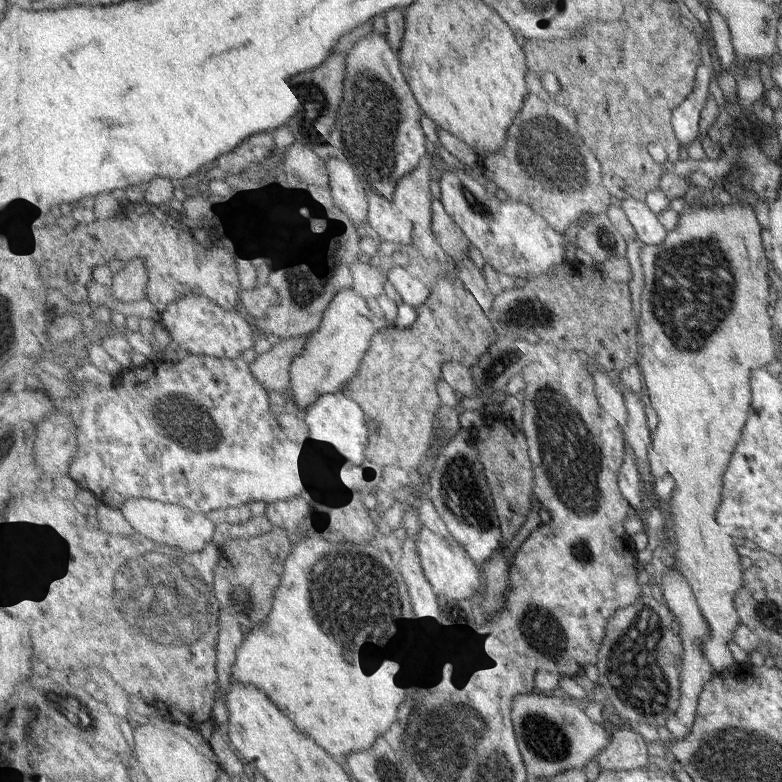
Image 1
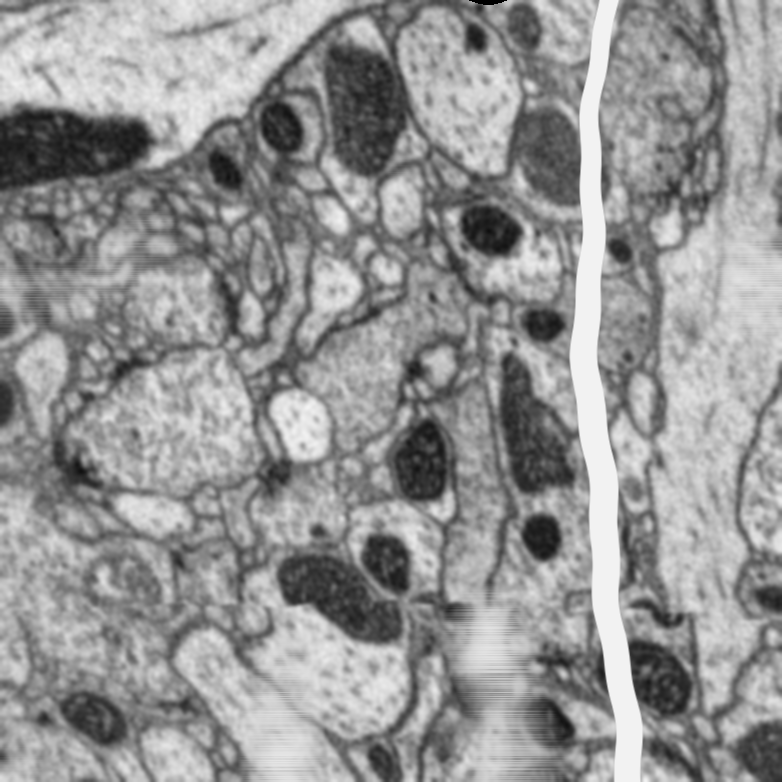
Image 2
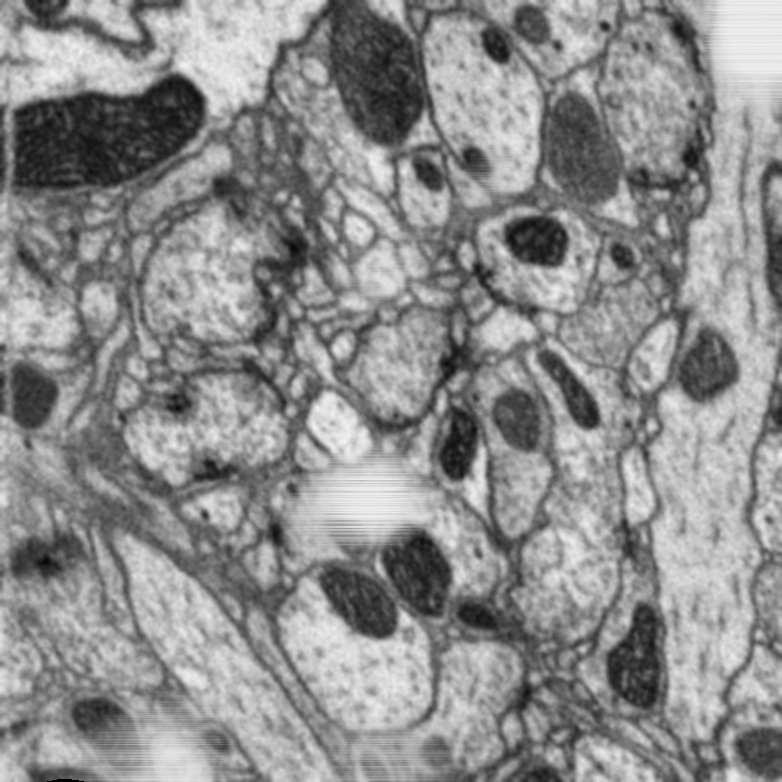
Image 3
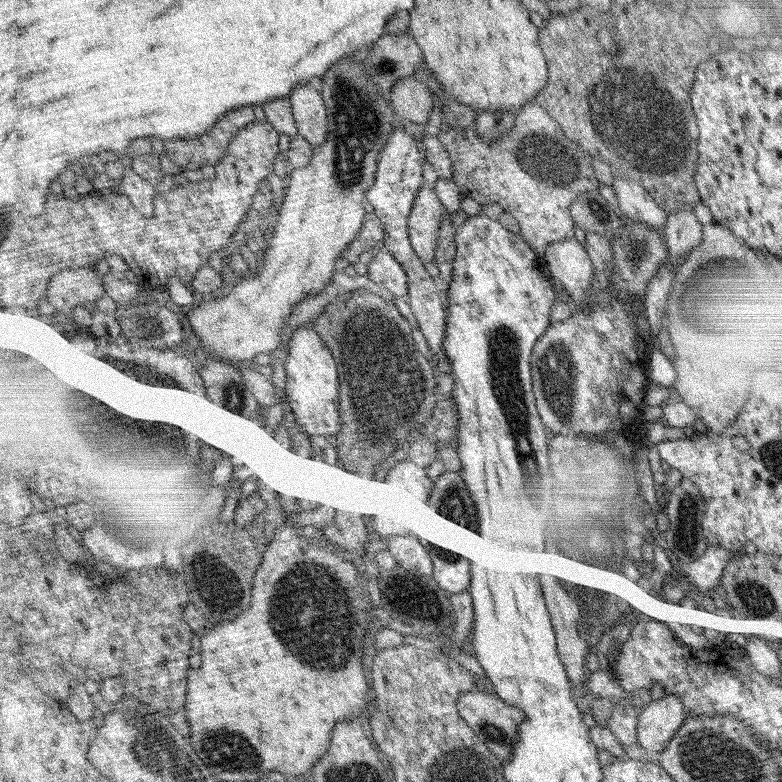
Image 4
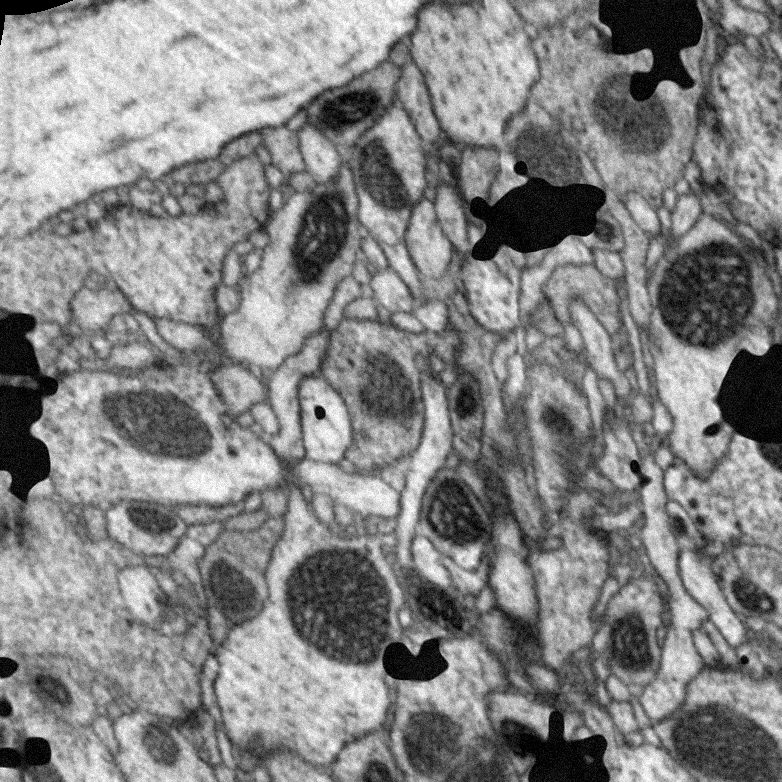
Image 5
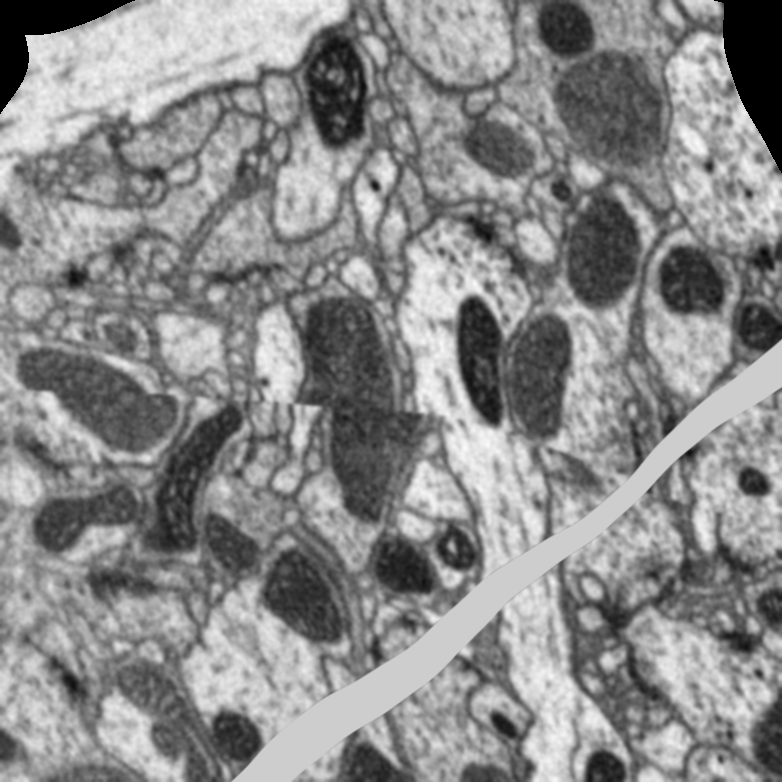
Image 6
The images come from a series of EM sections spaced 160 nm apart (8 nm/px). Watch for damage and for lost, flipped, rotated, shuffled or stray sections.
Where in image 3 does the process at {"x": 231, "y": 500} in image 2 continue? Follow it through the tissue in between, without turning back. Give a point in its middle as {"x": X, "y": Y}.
{"x": 264, "y": 563}

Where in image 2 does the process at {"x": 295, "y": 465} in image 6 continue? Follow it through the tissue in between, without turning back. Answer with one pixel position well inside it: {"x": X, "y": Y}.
{"x": 306, "y": 424}

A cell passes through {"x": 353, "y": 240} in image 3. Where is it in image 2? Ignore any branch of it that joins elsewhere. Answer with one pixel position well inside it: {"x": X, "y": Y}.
{"x": 330, "y": 212}

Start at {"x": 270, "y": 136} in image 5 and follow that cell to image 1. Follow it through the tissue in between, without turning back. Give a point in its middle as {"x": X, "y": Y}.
{"x": 301, "y": 160}

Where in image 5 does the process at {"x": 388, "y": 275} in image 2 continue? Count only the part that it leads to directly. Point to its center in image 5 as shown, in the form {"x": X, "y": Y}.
{"x": 391, "y": 290}

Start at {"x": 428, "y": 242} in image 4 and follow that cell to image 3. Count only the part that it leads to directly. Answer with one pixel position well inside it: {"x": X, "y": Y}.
{"x": 425, "y": 194}

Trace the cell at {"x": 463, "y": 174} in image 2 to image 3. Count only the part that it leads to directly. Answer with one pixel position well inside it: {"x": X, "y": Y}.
{"x": 473, "y": 195}

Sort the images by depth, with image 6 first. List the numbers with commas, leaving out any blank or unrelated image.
6, 4, 5, 1, 2, 3

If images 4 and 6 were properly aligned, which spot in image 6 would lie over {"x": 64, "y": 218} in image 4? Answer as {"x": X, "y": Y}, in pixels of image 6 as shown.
{"x": 36, "y": 224}

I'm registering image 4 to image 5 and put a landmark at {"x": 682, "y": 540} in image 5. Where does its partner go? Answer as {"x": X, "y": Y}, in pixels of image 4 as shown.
{"x": 687, "y": 544}

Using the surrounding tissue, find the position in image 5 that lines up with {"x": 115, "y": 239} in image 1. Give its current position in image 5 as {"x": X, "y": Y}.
{"x": 107, "y": 241}

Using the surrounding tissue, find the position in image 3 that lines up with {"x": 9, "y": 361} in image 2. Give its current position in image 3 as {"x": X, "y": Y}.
{"x": 30, "y": 361}

